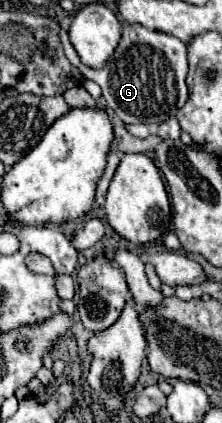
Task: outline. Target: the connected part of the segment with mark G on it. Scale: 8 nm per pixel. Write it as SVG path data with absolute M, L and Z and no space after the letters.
M140 24L128 26L122 30L122 40L114 50L114 58L110 58L104 68L94 70L78 60L76 50L68 40L68 30L60 26L58 34L64 44L66 58L82 72L84 78L94 80L102 88L108 108L112 108L124 124L160 124L176 116L176 112L184 106L188 98L188 88L184 82L188 72L186 44L176 36L146 30Z

